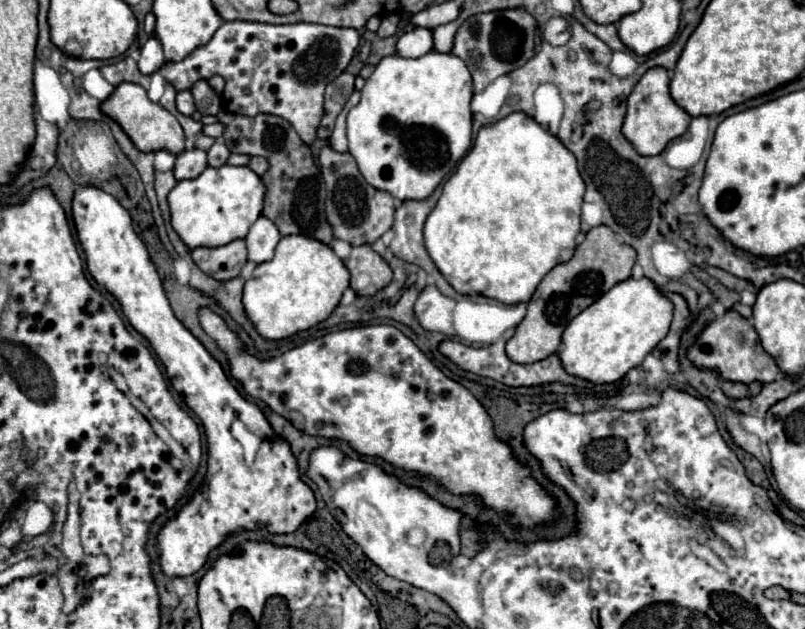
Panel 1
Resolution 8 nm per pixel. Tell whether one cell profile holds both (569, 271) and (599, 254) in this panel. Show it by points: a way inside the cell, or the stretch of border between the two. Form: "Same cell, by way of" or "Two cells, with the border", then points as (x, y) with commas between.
Same cell, by way of (587, 266)

